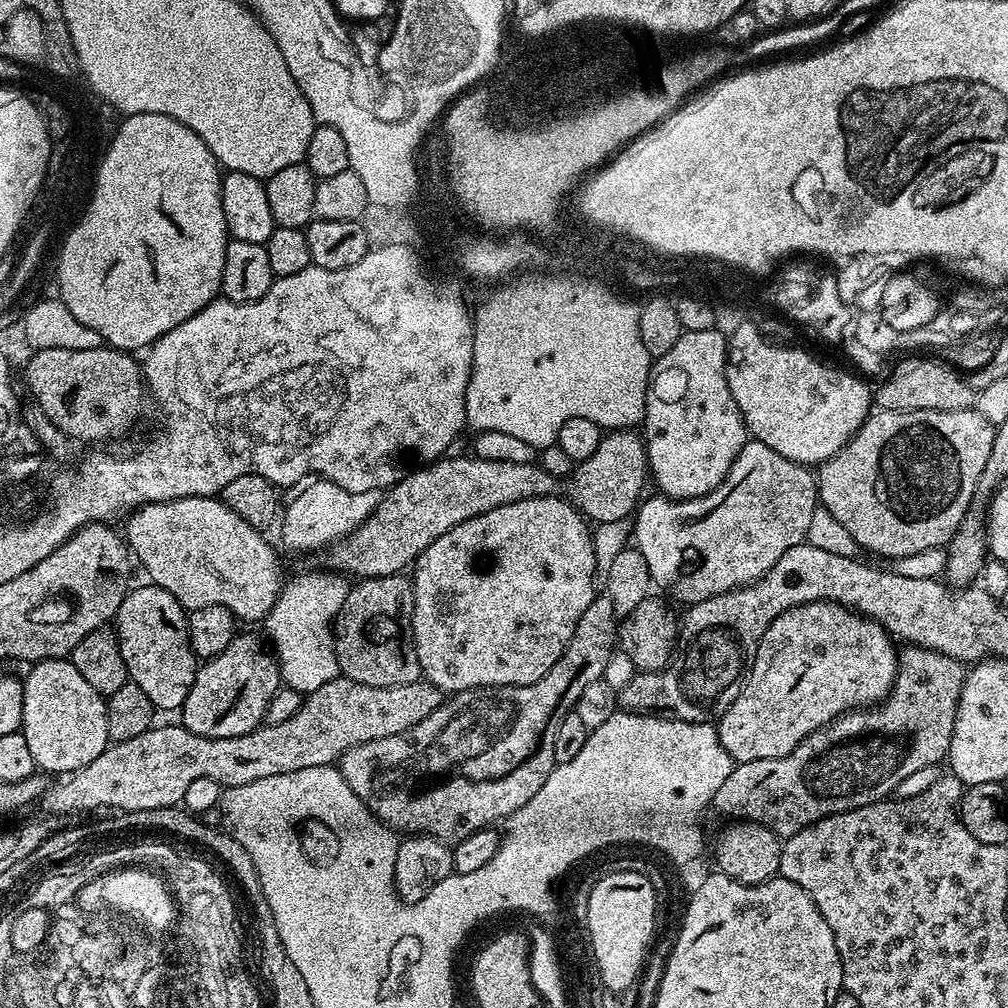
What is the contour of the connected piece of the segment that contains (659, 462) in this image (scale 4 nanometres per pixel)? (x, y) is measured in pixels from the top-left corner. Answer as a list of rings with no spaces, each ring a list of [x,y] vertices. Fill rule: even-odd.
[[[716,328],[710,330],[694,330],[693,332],[681,331],[678,342],[674,342],[674,346],[670,346],[670,350],[666,350],[666,354],[655,357],[654,363],[650,369],[648,378],[648,393],[646,394],[646,402],[644,403],[644,418],[642,421],[642,435],[644,437],[644,448],[648,452],[648,471],[651,479],[656,479],[656,484],[661,493],[667,496],[669,500],[693,500],[699,496],[710,494],[710,490],[714,490],[726,478],[726,474],[730,470],[730,466],[734,466],[734,458],[738,458],[738,454],[742,450],[742,446],[748,443],[750,437],[748,430],[744,426],[744,419],[738,410],[738,406],[734,402],[734,398],[730,394],[730,386],[726,382],[726,374],[724,373],[724,363],[728,361],[728,346],[726,343],[725,333]]]

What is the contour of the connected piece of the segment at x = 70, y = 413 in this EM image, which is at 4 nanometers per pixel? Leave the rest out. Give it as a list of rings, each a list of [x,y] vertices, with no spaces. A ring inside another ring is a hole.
[[[101,346],[94,350],[58,350],[57,348],[38,348],[31,353],[32,357],[28,360],[28,369],[25,370],[24,376],[28,379],[28,388],[32,391],[32,396],[36,399],[36,404],[41,408],[43,419],[48,420],[54,426],[58,426],[58,430],[62,430],[65,436],[76,440],[112,440],[115,436],[124,436],[136,424],[136,419],[140,416],[140,407],[146,401],[146,389],[142,379],[142,368],[135,360],[135,355],[129,354],[127,351],[114,348],[111,346]]]

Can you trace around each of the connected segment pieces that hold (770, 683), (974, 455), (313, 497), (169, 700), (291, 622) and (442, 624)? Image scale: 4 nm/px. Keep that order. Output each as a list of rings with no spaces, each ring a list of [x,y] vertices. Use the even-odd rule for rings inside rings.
[[[816,600],[778,614],[751,653],[750,667],[738,698],[718,717],[722,746],[736,764],[782,758],[798,742],[833,720],[853,710],[879,705],[892,691],[896,680],[898,648],[895,646],[893,637],[878,621],[831,600]]]
[[[975,408],[966,410],[910,410],[909,412],[882,412],[873,411],[864,425],[847,440],[842,446],[842,450],[835,452],[828,460],[819,465],[818,468],[818,500],[823,508],[830,510],[842,526],[846,526],[846,531],[850,538],[861,549],[869,548],[872,552],[877,552],[880,556],[892,556],[899,558],[918,554],[922,550],[931,548],[944,548],[951,541],[952,535],[959,529],[960,524],[966,519],[969,508],[972,505],[972,496],[978,486],[978,480],[982,477],[982,470],[986,467],[986,460],[990,456],[990,450],[994,444],[997,425],[990,423]]]
[[[323,478],[305,483],[300,490],[296,505],[283,509],[282,523],[279,525],[280,532],[284,535],[284,544],[288,548],[319,549],[339,540],[341,536],[353,532],[375,510],[378,501],[376,492],[342,490],[342,486]]]
[[[155,586],[148,588],[133,587],[128,597],[122,602],[114,617],[114,631],[120,639],[122,658],[126,662],[128,679],[140,687],[142,694],[150,698],[153,709],[176,708],[183,709],[186,694],[190,694],[190,686],[196,677],[198,657],[192,652],[188,641],[188,617],[186,609],[175,596],[171,596],[166,589]]]
[[[331,570],[323,571],[308,572],[292,581],[289,579],[266,617],[267,639],[279,667],[281,681],[301,694],[318,690],[318,686],[341,675],[333,644],[333,620],[342,609],[350,584],[343,575]]]
[[[535,496],[529,500],[519,500],[494,510],[486,510],[486,514],[478,514],[458,526],[454,530],[446,530],[442,538],[434,538],[430,546],[416,560],[410,572],[413,588],[412,643],[416,649],[417,660],[423,679],[429,680],[433,686],[445,694],[465,692],[471,688],[501,688],[502,686],[526,686],[530,682],[538,682],[558,658],[562,658],[562,650],[570,642],[574,634],[574,626],[578,626],[578,618],[582,618],[586,606],[590,606],[594,595],[592,583],[597,583],[598,573],[593,533],[590,524],[577,509],[571,507],[567,499],[556,500],[552,496]]]

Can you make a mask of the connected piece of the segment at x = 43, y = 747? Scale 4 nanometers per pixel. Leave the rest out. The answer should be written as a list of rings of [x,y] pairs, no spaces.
[[[71,659],[38,660],[23,677],[22,731],[37,769],[44,774],[73,774],[109,748],[105,697],[92,696],[94,686],[78,674]]]

